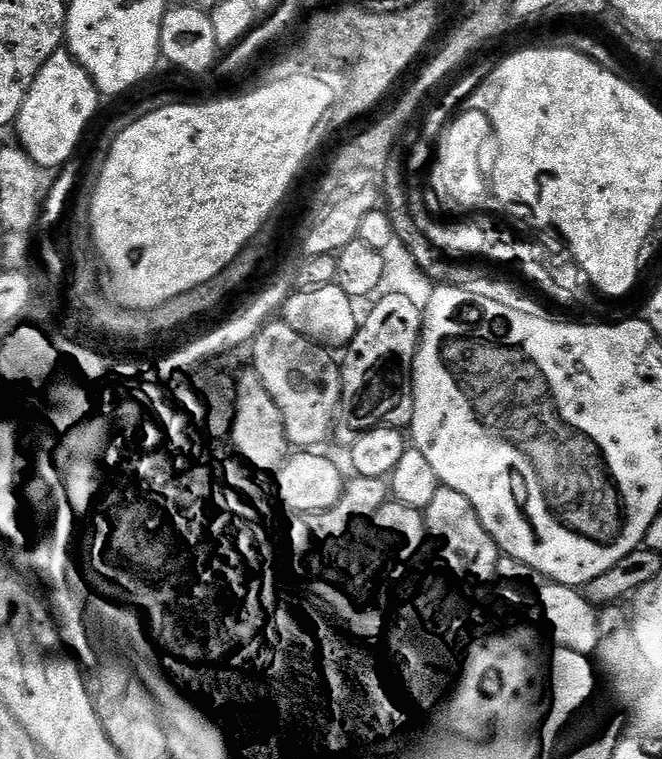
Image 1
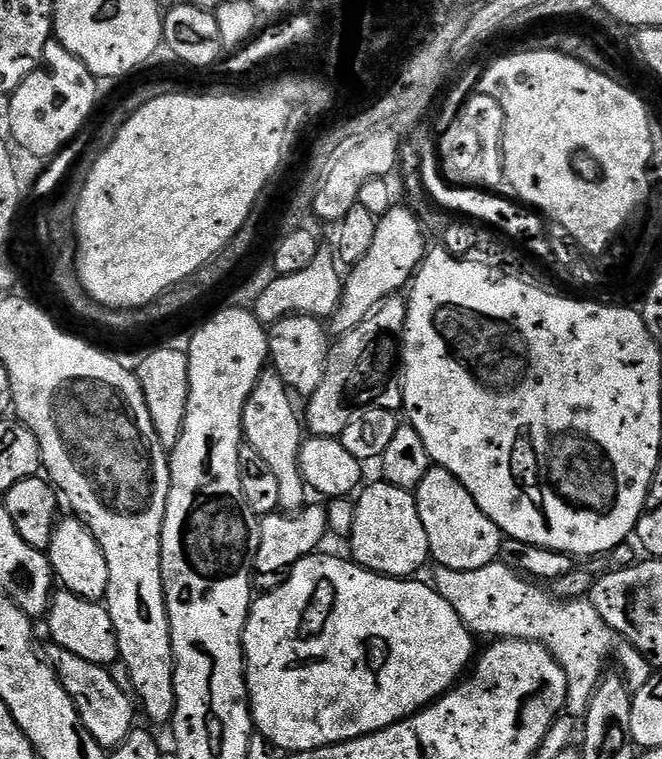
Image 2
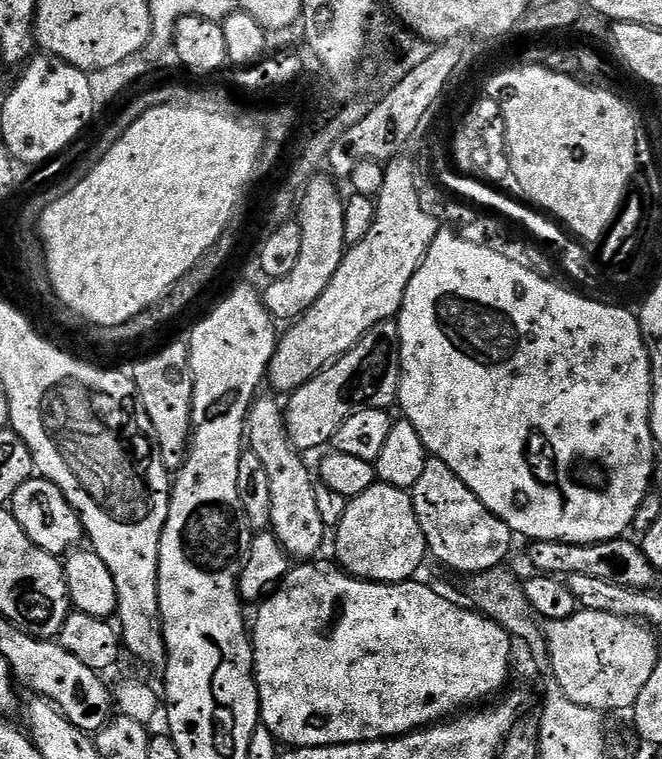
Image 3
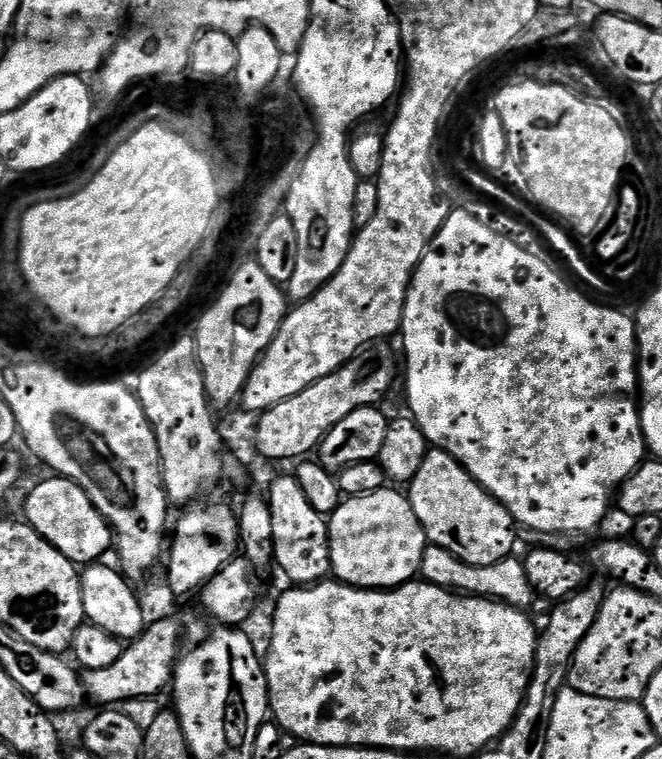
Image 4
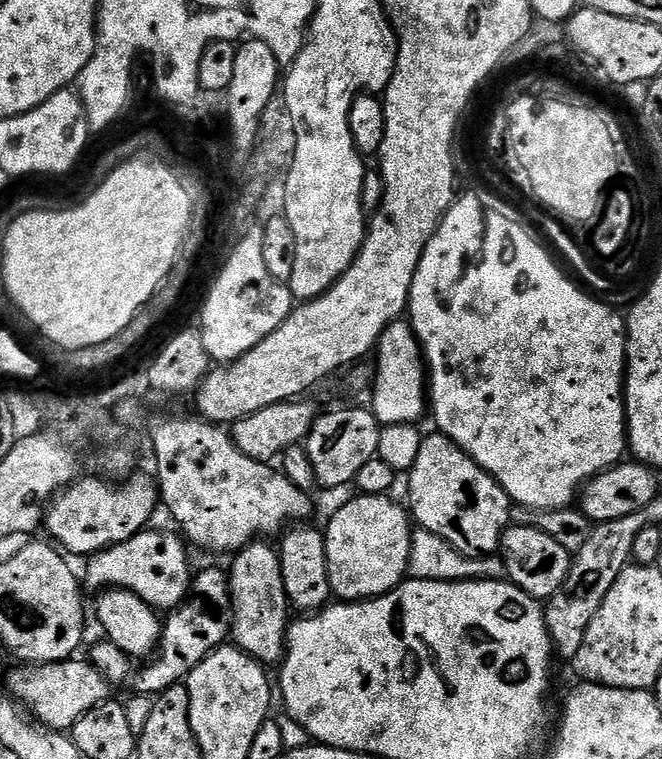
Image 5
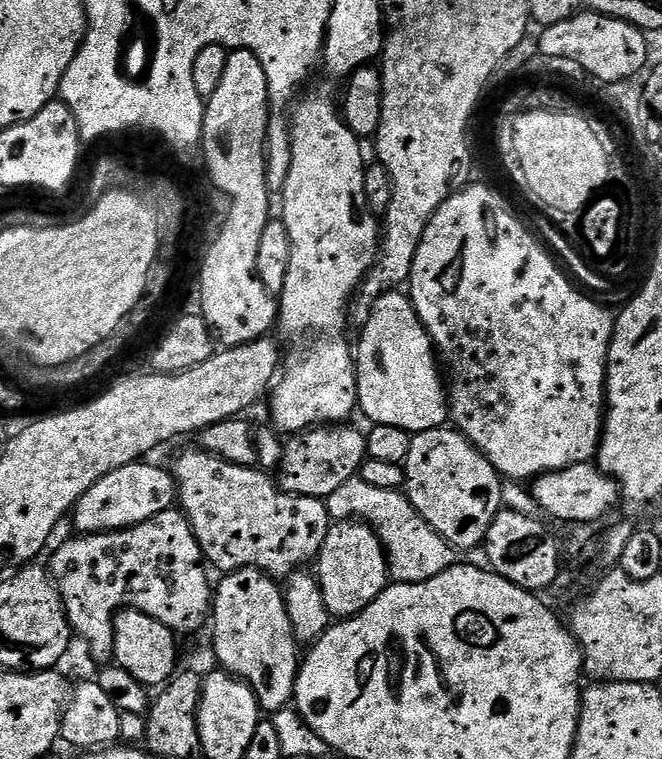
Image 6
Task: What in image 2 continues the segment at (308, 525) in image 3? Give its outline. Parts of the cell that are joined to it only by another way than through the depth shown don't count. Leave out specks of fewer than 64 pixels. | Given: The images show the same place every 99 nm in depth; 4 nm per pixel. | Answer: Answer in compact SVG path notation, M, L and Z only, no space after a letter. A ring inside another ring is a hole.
M265 370L258 378L242 414L247 447L258 450L258 455L272 467L278 481L278 502L284 510L299 510L309 503L310 497L310 489L304 483L300 469L300 447L306 439L306 428L292 399L294 396L287 382L274 370Z

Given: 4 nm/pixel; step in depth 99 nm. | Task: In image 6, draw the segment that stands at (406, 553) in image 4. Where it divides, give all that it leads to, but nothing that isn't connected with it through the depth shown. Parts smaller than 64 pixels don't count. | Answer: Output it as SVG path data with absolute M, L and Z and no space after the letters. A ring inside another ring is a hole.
M355 520L336 522L329 527L314 572L320 582L322 598L326 598L326 610L333 618L357 616L390 584L388 553L384 551L384 544L376 536L376 531Z

